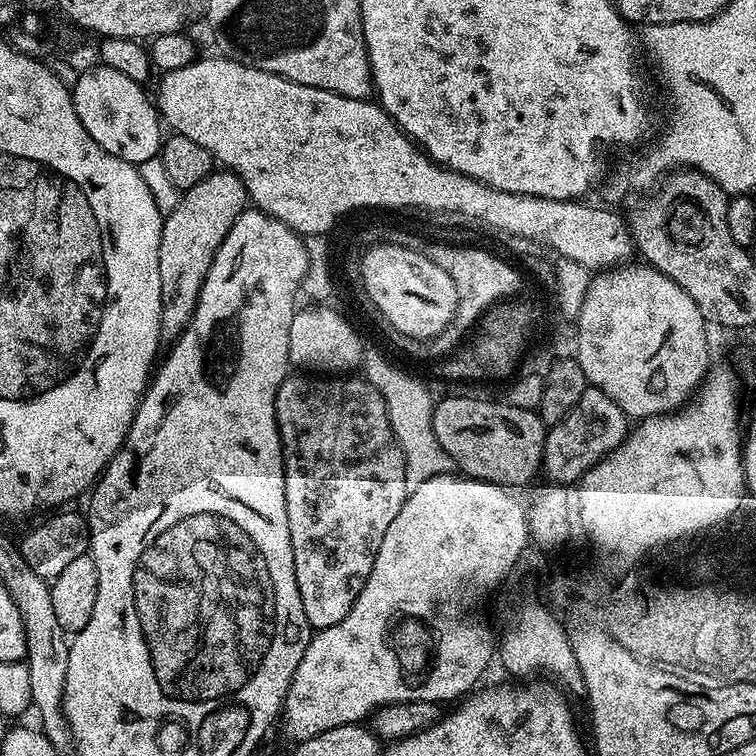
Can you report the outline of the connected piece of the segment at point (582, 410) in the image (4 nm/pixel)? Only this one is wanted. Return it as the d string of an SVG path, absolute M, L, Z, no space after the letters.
M591 386L578 398L578 402L559 422L547 429L544 438L543 475L548 475L553 485L575 485L588 469L593 468L603 456L608 455L624 441L630 431L629 417L602 390Z

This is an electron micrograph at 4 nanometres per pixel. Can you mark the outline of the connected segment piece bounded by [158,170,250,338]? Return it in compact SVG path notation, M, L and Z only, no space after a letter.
M213 170L198 186L183 189L180 200L172 210L164 216L164 225L158 246L158 275L162 281L162 318L160 319L160 334L164 338L181 336L184 327L196 309L196 303L202 290L202 282L206 282L206 274L214 262L214 254L218 254L218 246L230 234L234 222L249 207L248 191L235 172Z

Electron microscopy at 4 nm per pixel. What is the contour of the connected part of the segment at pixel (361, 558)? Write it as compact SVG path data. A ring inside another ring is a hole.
M308 374L289 375L278 386L278 394L274 402L278 434L282 442L284 455L284 493L286 494L286 522L290 526L290 546L294 550L294 574L298 582L298 594L302 598L302 610L308 619L308 625L314 630L338 626L346 614L354 606L362 586L366 586L366 578L370 578L370 570L374 566L374 558L378 554L378 546L382 546L382 537L386 534L386 526L394 522L398 510L402 510L404 499L408 497L410 486L406 482L406 466L400 444L390 426L390 418L386 414L386 402L382 394L367 379L348 380L352 378L313 378Z

